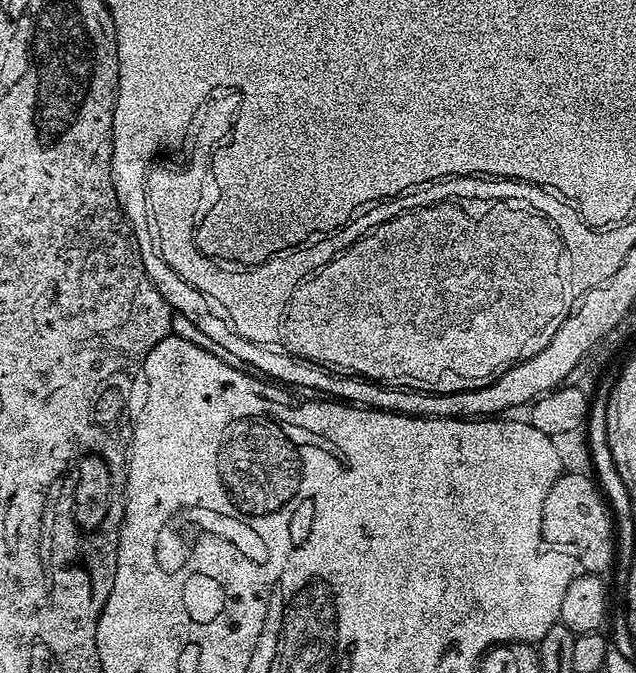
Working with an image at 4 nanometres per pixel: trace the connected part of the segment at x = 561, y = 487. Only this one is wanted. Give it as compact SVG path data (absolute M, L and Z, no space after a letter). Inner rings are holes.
M565 471L550 486L542 506L542 534L547 544L568 552L577 565L588 574L608 574L617 561L617 529L604 493L591 475Z

